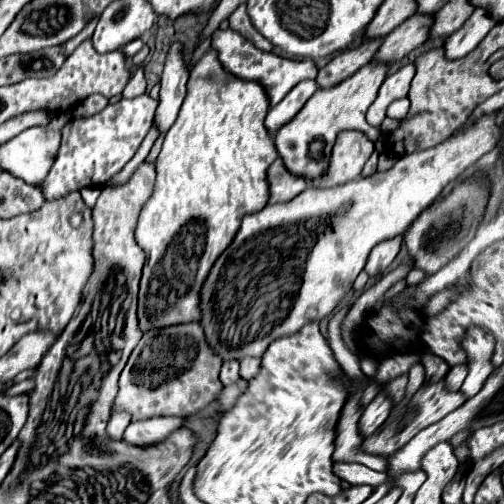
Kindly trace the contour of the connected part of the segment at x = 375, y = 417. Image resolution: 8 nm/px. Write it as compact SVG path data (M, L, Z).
M380 391L380 395L368 405L368 409L362 413L360 421L358 421L358 431L362 437L368 437L370 433L374 433L390 415L390 401L386 401L384 391Z

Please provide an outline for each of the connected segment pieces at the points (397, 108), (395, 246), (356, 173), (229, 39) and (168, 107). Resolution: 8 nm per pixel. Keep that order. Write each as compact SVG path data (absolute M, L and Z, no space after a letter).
M404 97L404 99L398 99L394 101L390 107L388 107L388 117L392 119L404 119L408 115L408 109L410 109L410 101Z
M394 237L390 241L382 241L382 245L376 245L368 257L368 263L364 267L364 271L370 275L370 277L376 277L376 275L382 275L386 271L386 267L394 261L394 257L398 255L400 251L400 245L402 245L402 239L400 237Z
M352 131L340 133L332 147L332 157L326 173L316 177L312 181L312 187L318 187L318 189L334 187L334 185L342 185L358 179L372 151L374 151L374 145L366 139L366 135L352 133Z
M216 29L212 35L210 35L210 49L214 49L218 53L218 61L222 63L222 67L242 79L242 81L256 81L264 87L266 95L268 95L268 101L270 101L270 107L278 105L294 85L298 85L300 81L304 79L316 79L316 65L314 61L306 59L306 61L292 61L292 59L284 59L284 57L278 57L274 53L262 53L260 49L256 49L254 45L250 45L240 33L234 33L232 29Z
M180 41L172 43L164 71L162 71L162 89L160 89L160 105L156 111L156 125L160 133L166 133L180 111L180 105L186 97L186 83L188 83L190 71L184 59L184 45Z

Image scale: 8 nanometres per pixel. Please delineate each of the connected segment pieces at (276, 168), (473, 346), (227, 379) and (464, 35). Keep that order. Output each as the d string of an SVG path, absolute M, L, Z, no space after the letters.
M276 159L268 169L268 181L270 181L270 203L290 201L298 193L302 193L302 189L306 189L306 179L290 173L284 167L282 159Z
M468 329L462 347L468 353L468 377L464 379L460 391L466 395L466 399L472 399L486 383L486 379L492 375L494 367L490 365L490 353L494 351L494 339L484 329Z
M224 361L220 371L220 381L224 385L232 385L240 379L240 361Z
M476 7L474 13L470 15L470 21L466 21L466 25L462 25L462 29L454 31L446 43L446 57L448 59L460 59L466 53L470 53L472 49L476 49L476 45L488 35L488 31L498 23L498 17L494 17L490 11L486 11L486 7Z

